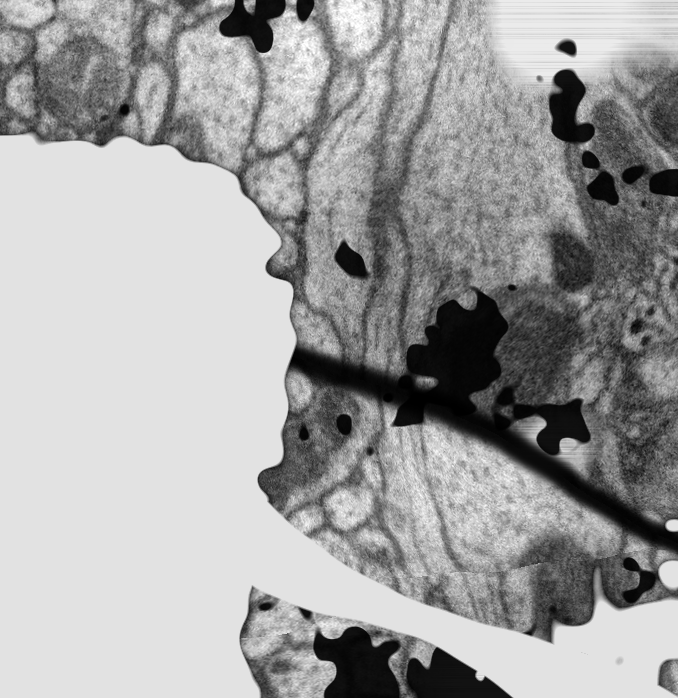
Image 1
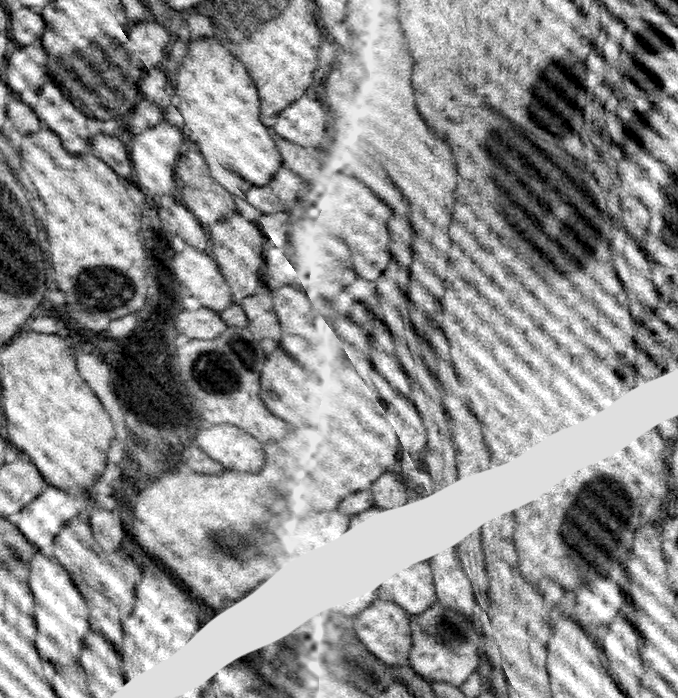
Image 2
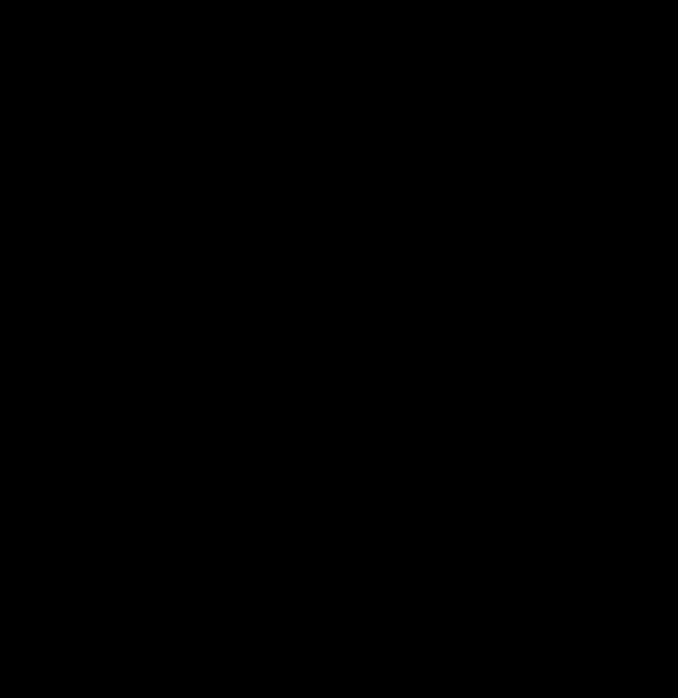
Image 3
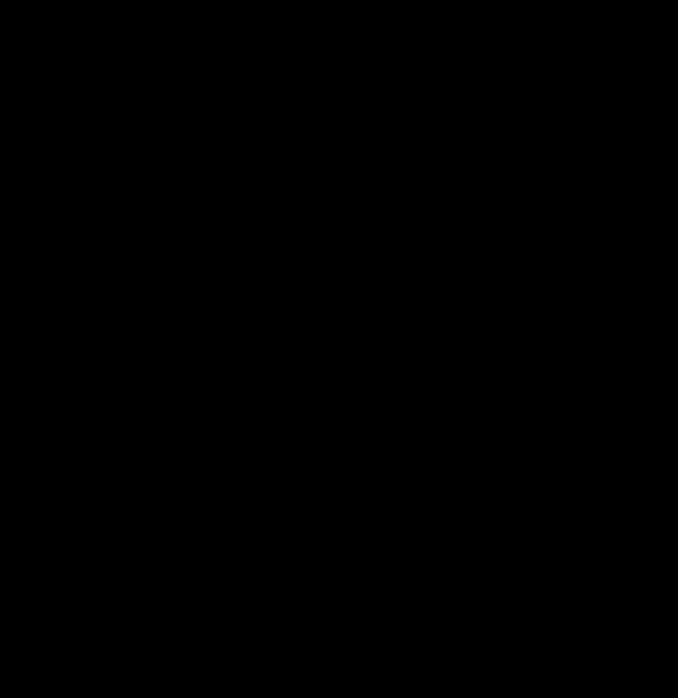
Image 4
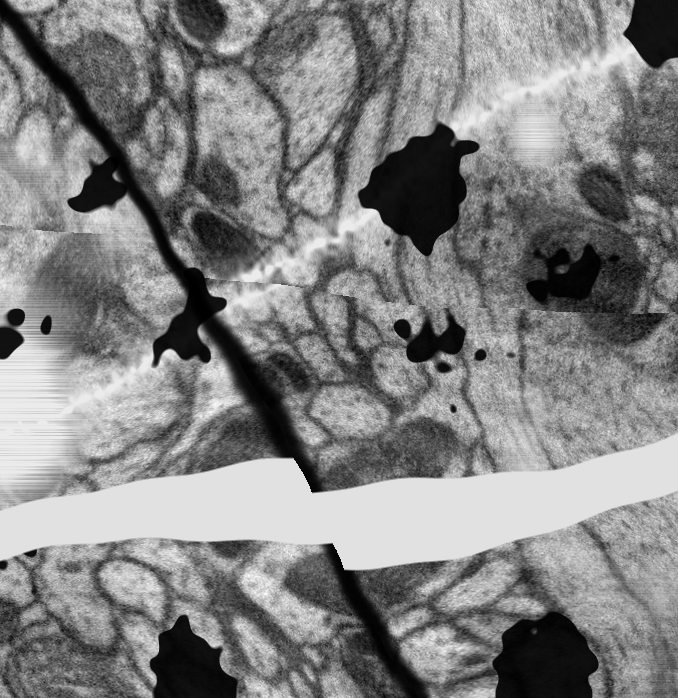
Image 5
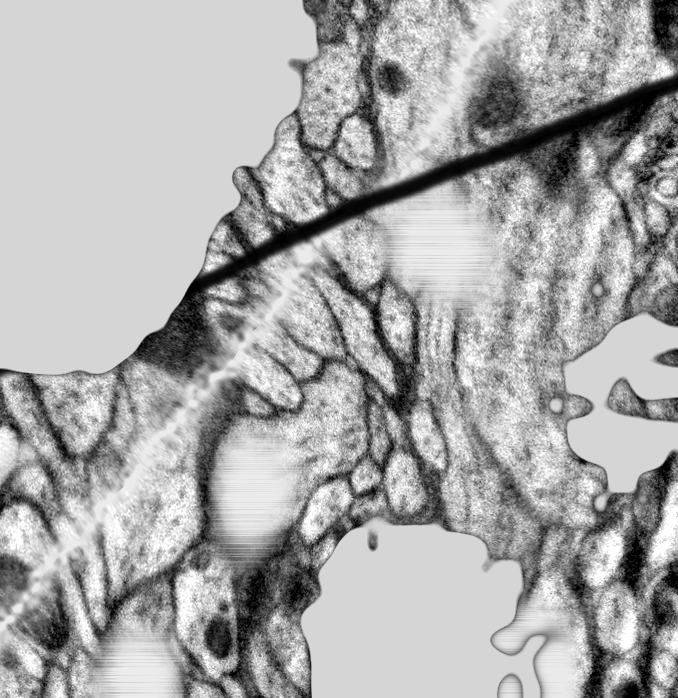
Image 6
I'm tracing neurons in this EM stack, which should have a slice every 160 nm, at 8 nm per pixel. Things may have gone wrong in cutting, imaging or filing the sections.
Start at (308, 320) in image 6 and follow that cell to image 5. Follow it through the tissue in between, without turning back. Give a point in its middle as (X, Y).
(349, 411)

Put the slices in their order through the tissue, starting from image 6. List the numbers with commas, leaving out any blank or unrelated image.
6, 2, 5, 1

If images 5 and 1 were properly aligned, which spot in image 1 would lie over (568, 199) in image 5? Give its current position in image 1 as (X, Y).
(531, 239)

